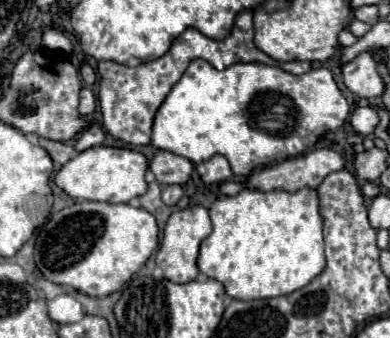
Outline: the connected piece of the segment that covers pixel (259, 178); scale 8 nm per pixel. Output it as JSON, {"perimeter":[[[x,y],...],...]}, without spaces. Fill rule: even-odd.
{"perimeter":[[[312,149],[300,157],[286,159],[248,177],[250,189],[260,191],[298,191],[300,187],[318,187],[326,175],[346,169],[346,161],[332,149]]]}

